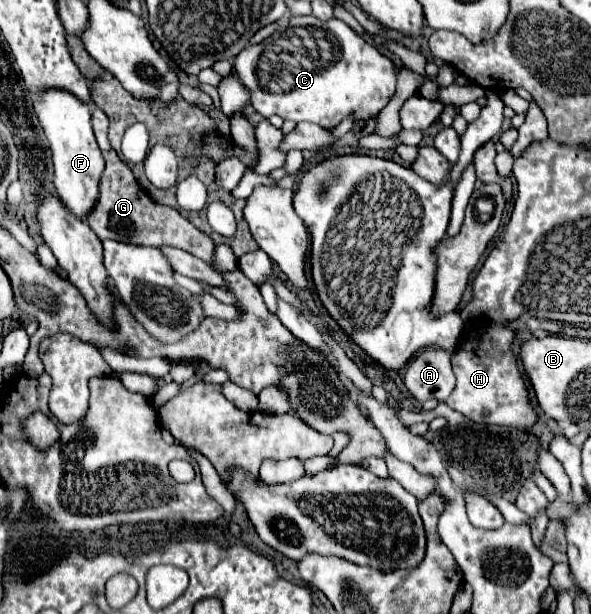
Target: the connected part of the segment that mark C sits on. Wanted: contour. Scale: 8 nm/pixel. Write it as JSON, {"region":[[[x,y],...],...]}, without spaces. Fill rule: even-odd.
{"region":[[[293,16],[285,24],[285,28],[277,28],[261,44],[245,48],[235,58],[235,72],[251,92],[253,108],[264,118],[277,114],[283,120],[295,123],[313,122],[324,128],[341,124],[347,116],[353,116],[355,124],[373,118],[395,96],[399,76],[395,62],[383,56],[375,46],[365,42],[345,22],[341,22],[339,18],[321,22],[315,16]]]}

